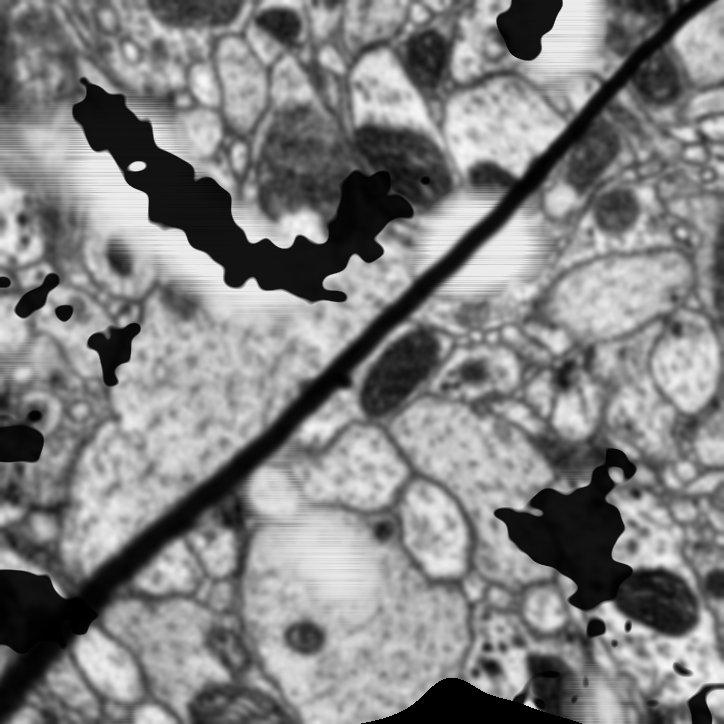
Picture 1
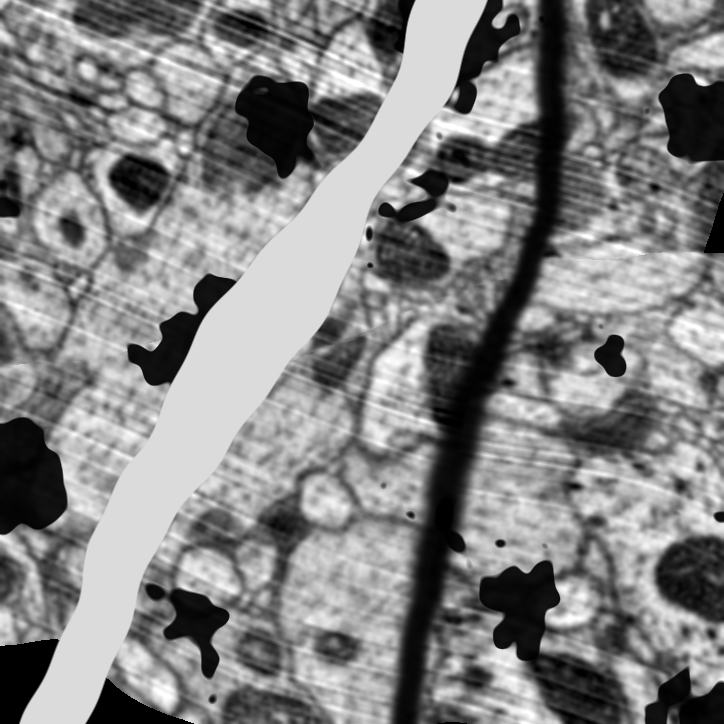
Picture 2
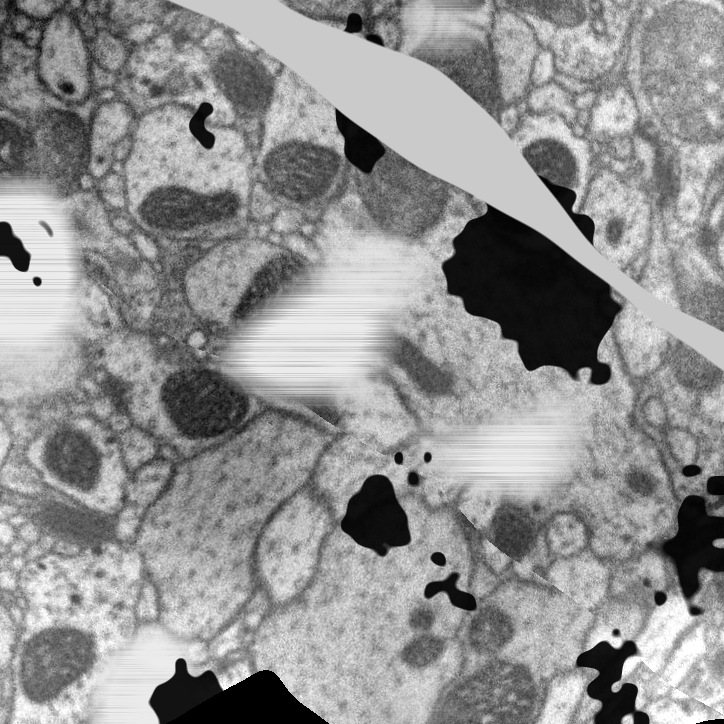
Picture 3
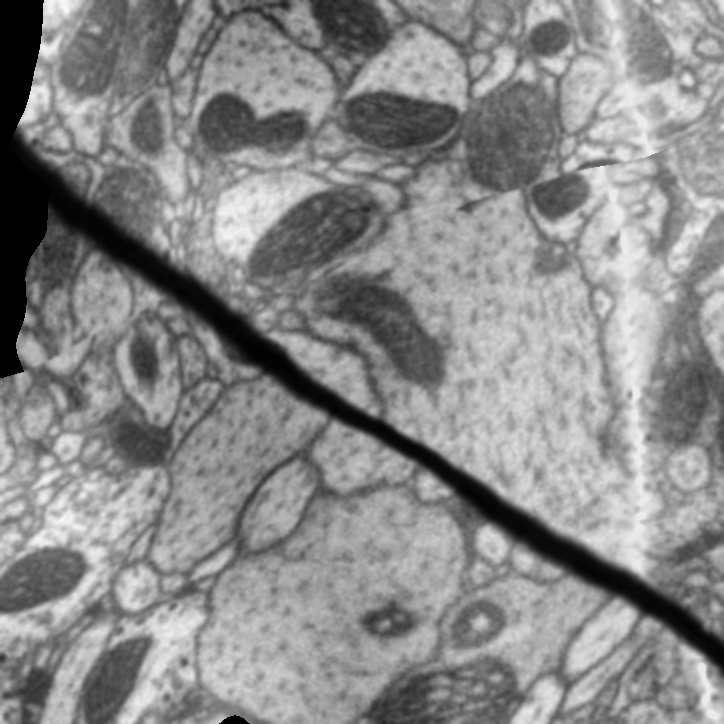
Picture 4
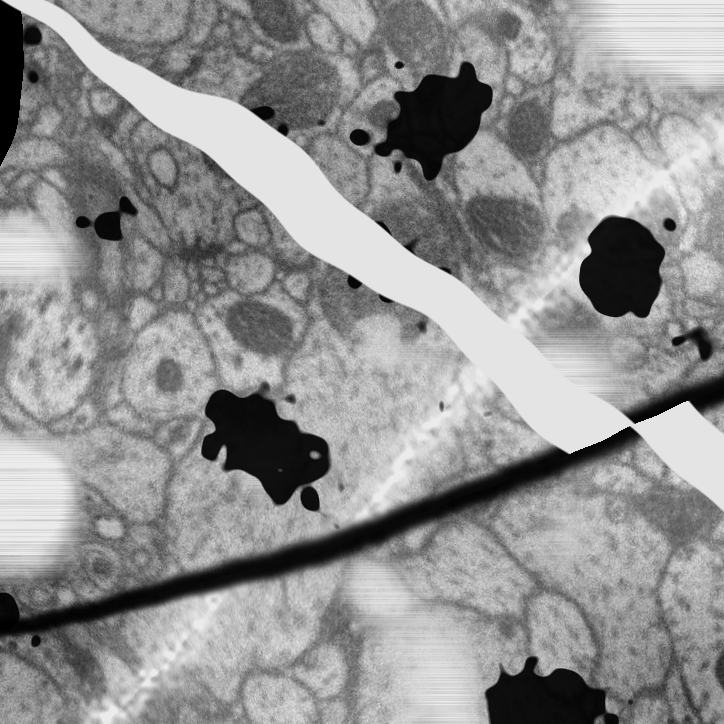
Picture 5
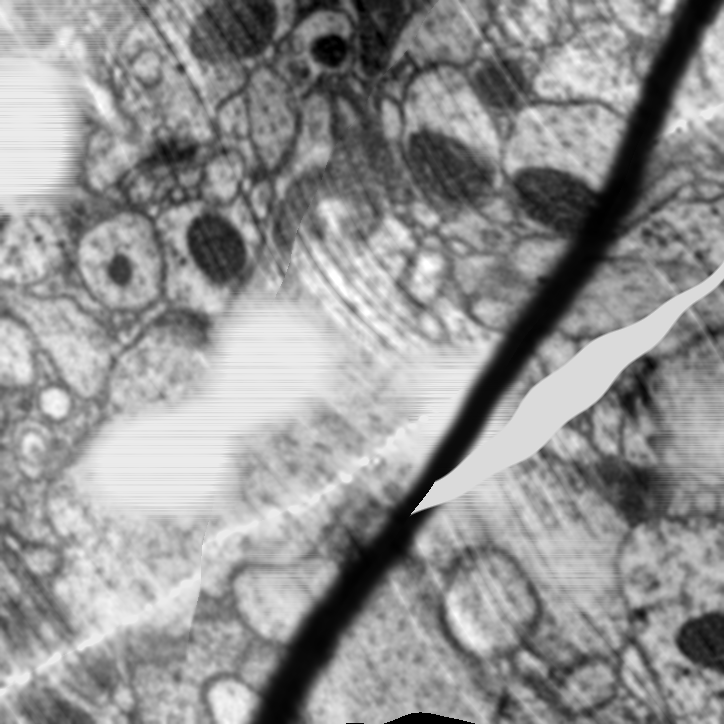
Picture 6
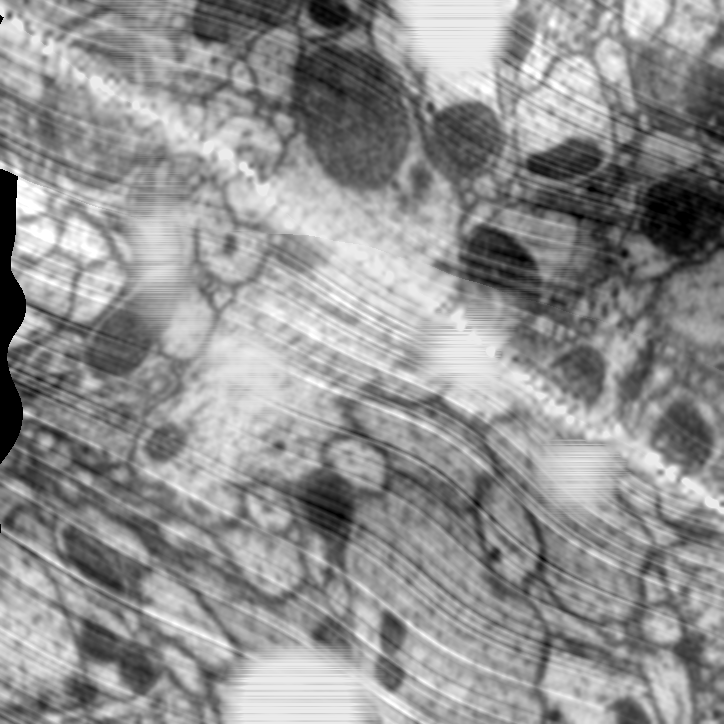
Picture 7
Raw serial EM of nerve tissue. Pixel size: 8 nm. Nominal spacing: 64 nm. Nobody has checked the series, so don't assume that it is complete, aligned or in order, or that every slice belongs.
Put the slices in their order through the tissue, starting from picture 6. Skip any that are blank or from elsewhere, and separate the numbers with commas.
6, 5, 1, 2, 4, 3, 7

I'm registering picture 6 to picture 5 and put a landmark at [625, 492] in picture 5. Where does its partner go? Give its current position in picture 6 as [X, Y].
[584, 464]

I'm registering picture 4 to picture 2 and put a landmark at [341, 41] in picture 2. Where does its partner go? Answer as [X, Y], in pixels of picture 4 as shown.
[440, 50]

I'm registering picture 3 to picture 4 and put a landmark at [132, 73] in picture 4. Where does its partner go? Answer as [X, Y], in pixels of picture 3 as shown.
[49, 179]

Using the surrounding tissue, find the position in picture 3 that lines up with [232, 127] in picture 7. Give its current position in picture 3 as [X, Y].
[552, 119]

